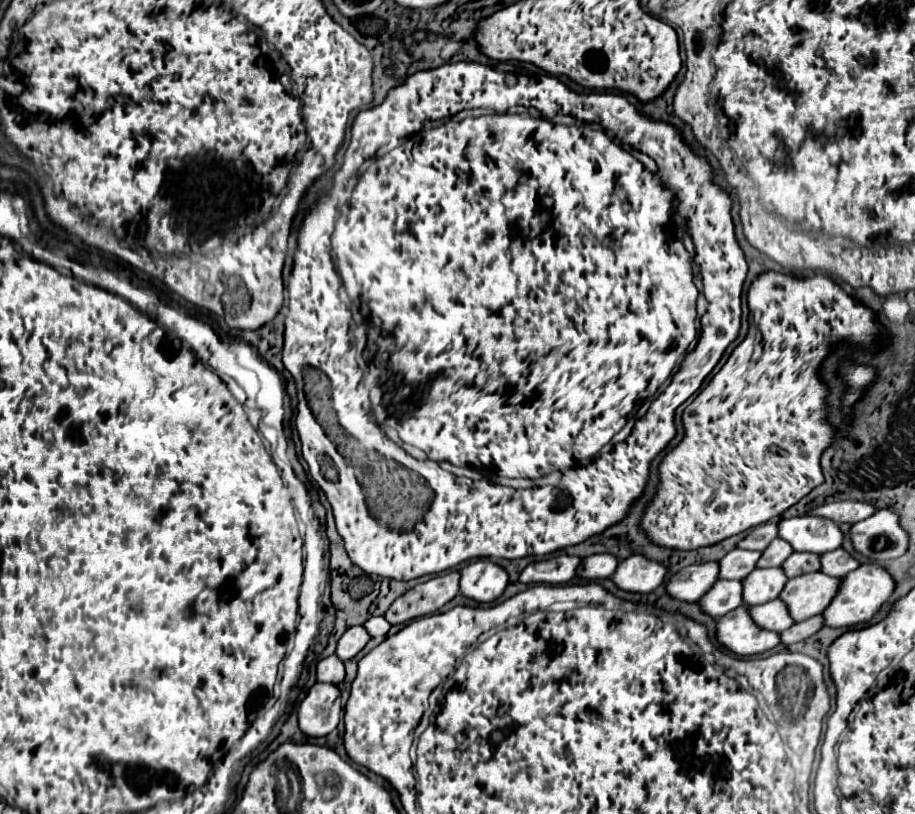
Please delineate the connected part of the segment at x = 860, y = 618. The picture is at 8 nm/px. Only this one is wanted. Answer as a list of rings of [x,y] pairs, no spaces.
[[[878,563],[860,565],[856,571],[852,571],[850,575],[846,575],[842,579],[838,595],[824,611],[826,625],[828,627],[852,627],[852,625],[868,623],[878,611],[882,611],[884,607],[888,607],[894,601],[892,599],[894,589],[896,589],[896,581],[882,565],[878,565]]]

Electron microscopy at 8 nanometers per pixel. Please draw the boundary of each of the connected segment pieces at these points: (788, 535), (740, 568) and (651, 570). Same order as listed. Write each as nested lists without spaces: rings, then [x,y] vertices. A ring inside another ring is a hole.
[[[802,515],[778,523],[780,539],[788,541],[794,551],[826,553],[842,547],[844,533],[832,519],[818,515]]]
[[[732,549],[728,555],[720,559],[720,579],[744,579],[750,571],[756,569],[758,559],[762,553],[746,551],[746,549]]]
[[[632,555],[624,561],[620,561],[618,569],[612,575],[612,581],[632,593],[652,593],[656,587],[664,585],[668,579],[670,569],[654,559],[648,559],[644,555]]]

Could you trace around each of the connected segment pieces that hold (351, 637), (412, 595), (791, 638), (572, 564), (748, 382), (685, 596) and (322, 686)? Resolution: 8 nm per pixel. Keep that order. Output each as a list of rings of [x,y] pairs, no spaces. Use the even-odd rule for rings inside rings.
[[[358,625],[358,627],[350,627],[338,641],[338,647],[336,647],[336,655],[344,661],[356,657],[364,647],[366,643],[370,641],[370,633],[366,631],[364,625]]]
[[[452,571],[416,585],[414,589],[398,597],[384,613],[384,617],[392,625],[396,625],[436,613],[440,607],[444,607],[450,599],[458,595],[458,579],[460,579],[458,571]]]
[[[822,615],[806,619],[806,621],[800,621],[800,623],[794,623],[788,631],[782,631],[782,643],[792,645],[792,643],[798,643],[798,641],[806,641],[812,635],[816,635],[822,627],[824,627]]]
[[[570,555],[534,561],[520,573],[520,581],[528,585],[532,583],[544,583],[544,585],[568,583],[570,579],[576,577],[580,561],[582,561],[580,557],[570,557]]]
[[[774,271],[764,273],[750,285],[748,305],[752,313],[748,337],[734,349],[726,365],[694,403],[684,409],[682,421],[686,435],[660,465],[662,485],[642,519],[644,531],[656,545],[680,551],[716,545],[770,521],[818,487],[822,483],[820,455],[832,441],[832,429],[824,421],[826,387],[818,381],[816,371],[836,341],[850,341],[864,349],[874,349],[884,333],[882,325],[874,323],[874,313],[868,307],[846,295],[824,275],[794,279],[792,275]],[[756,333],[762,335],[764,353],[758,361],[752,361]]]
[[[710,561],[704,565],[690,565],[680,573],[670,575],[668,593],[680,601],[698,601],[718,581],[718,563]]]
[[[316,683],[298,707],[298,725],[308,737],[330,735],[342,717],[340,689],[330,683]]]

